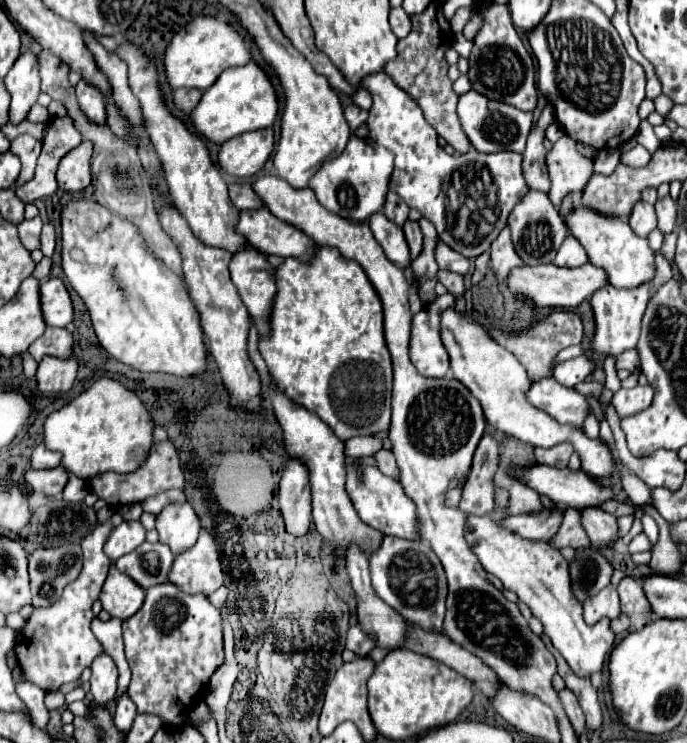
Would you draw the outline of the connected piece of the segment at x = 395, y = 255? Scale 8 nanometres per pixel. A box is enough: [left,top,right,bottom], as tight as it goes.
[368,216,410,272]

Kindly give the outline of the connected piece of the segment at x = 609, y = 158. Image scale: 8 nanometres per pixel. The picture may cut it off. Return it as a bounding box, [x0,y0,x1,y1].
[594,149,620,174]

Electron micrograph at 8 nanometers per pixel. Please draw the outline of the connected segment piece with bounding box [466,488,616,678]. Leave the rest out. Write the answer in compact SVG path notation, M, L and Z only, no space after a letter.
M496 488L496 508L490 516L470 516L466 520L466 540L470 544L470 548L474 550L474 554L478 556L478 560L482 562L482 566L486 568L486 572L498 576L504 584L506 590L516 592L518 600L524 602L530 610L532 616L538 618L544 626L544 634L552 640L554 648L564 656L564 660L568 662L568 666L580 676L580 678L590 678L592 674L602 674L604 664L614 648L614 632L610 628L610 618L602 618L600 622L596 622L594 626L588 626L582 620L582 604L578 604L574 590L572 590L572 580L570 580L570 570L568 570L568 562L564 560L564 556L560 552L554 552L554 548L550 548L548 542L530 542L530 540L522 540L520 536L514 536L512 532L506 532L504 528L500 528L496 522L506 518L506 492L502 492L500 488Z

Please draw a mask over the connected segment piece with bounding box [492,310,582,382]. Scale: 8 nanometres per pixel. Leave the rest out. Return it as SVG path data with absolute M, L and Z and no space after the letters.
M562 310L562 312L550 314L548 318L538 320L528 332L524 332L520 336L506 334L506 332L496 332L496 330L492 330L492 336L498 344L502 344L506 350L510 350L518 358L518 362L528 370L528 376L534 382L534 380L540 380L540 378L546 378L546 376L552 374L552 360L560 350L564 350L572 344L580 344L580 340L582 340L582 322L574 312Z

